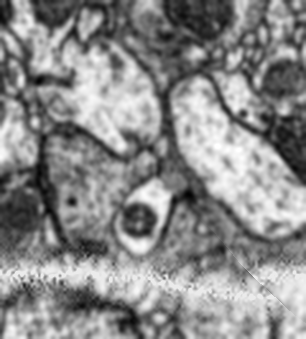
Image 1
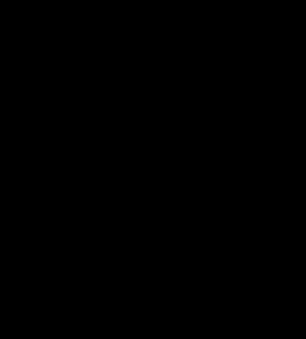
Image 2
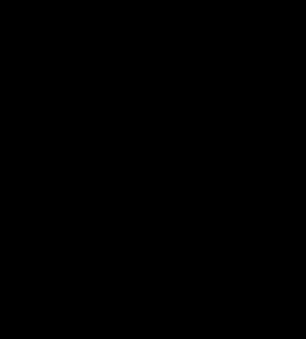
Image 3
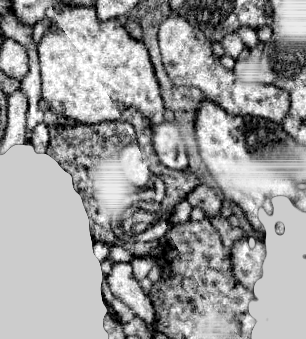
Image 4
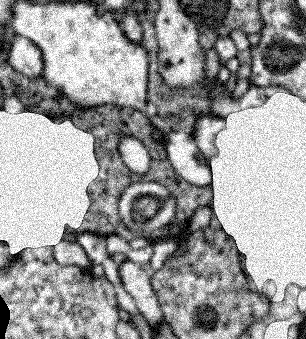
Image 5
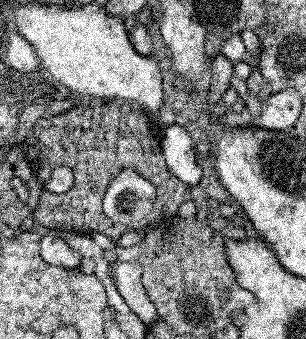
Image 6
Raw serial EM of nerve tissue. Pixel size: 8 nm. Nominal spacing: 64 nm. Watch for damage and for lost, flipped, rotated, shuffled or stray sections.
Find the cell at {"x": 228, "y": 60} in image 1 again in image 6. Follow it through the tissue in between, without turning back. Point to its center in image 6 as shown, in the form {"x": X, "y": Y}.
{"x": 233, "y": 49}

